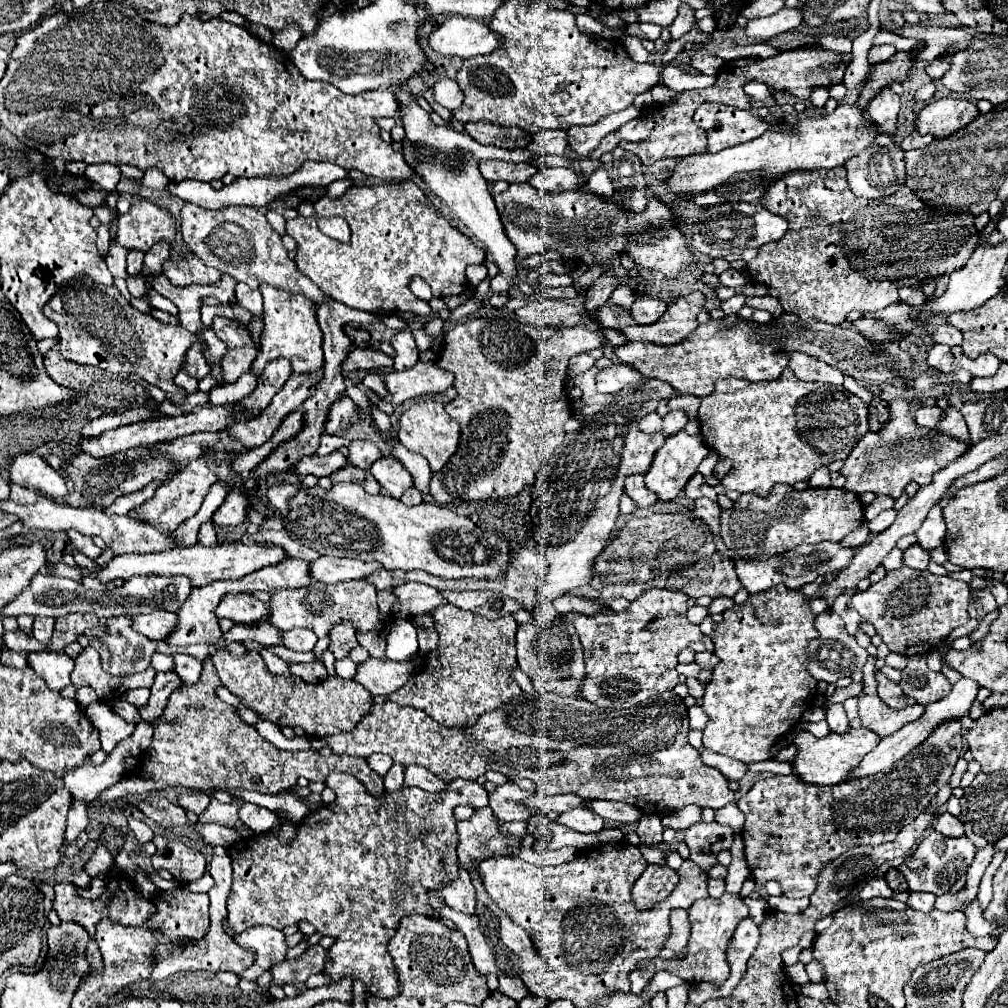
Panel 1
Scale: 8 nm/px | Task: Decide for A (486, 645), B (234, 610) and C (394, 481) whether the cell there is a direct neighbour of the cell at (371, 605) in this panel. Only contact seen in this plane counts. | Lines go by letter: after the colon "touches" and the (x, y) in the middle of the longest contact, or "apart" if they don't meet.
A: apart
B: touches (268, 611)
C: apart

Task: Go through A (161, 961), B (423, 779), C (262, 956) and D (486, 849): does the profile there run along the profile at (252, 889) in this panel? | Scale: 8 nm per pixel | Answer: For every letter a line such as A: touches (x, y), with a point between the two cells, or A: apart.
A: touches (231, 882)
B: touches (425, 790)
C: touches (260, 925)
D: touches (456, 841)

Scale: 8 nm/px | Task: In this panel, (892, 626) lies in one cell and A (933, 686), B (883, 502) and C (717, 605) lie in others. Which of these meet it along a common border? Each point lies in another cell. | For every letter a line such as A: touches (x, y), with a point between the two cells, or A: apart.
A: touches (916, 654)
B: apart
C: apart

